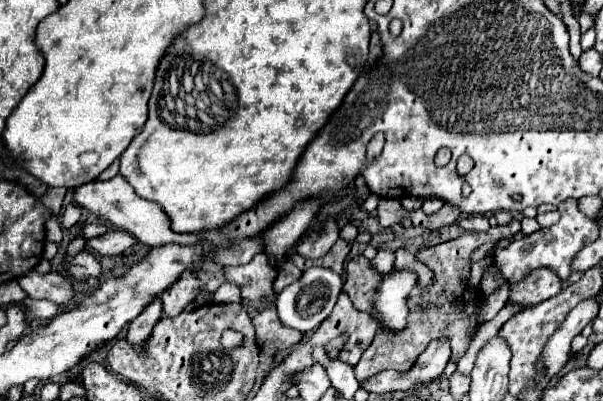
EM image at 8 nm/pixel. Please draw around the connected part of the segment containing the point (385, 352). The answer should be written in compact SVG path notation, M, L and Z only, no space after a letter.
M513 219L509 225L497 225L483 233L463 233L461 237L421 249L417 253L417 259L423 261L429 269L435 271L435 283L431 291L421 291L421 287L415 287L409 297L409 325L401 333L387 333L377 331L373 343L363 353L361 361L355 365L355 377L357 381L365 381L385 369L395 371L409 371L415 363L415 359L425 351L425 347L433 339L447 337L451 341L451 361L457 363L471 341L471 333L477 329L477 313L479 313L479 295L469 287L469 257L471 253L485 241L510 238L521 230L521 223Z

